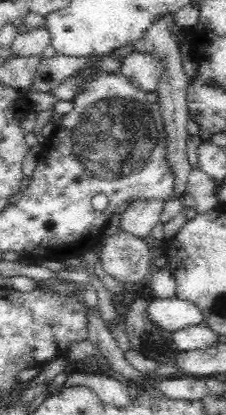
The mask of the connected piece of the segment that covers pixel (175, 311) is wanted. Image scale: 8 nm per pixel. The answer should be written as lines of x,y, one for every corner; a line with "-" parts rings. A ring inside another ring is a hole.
177,296
150,301
147,313
149,313
149,319
153,319
155,324
170,333
201,324
204,320
201,309
197,308
197,305
181,300

